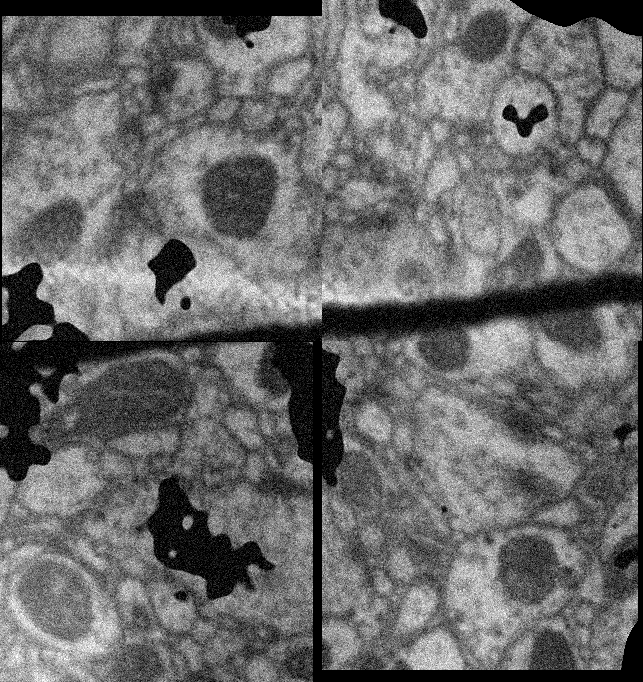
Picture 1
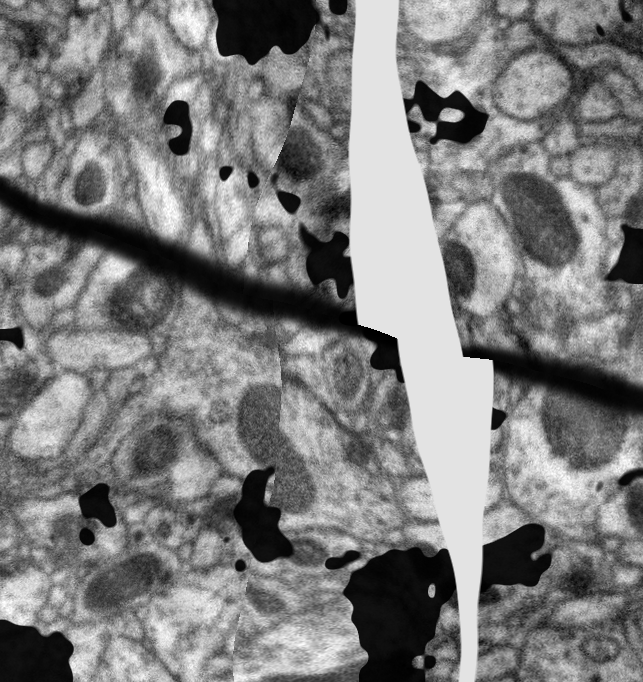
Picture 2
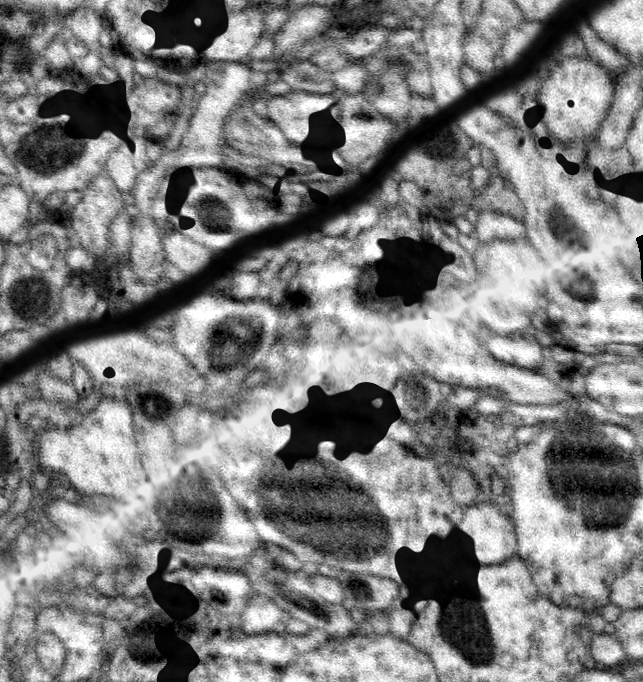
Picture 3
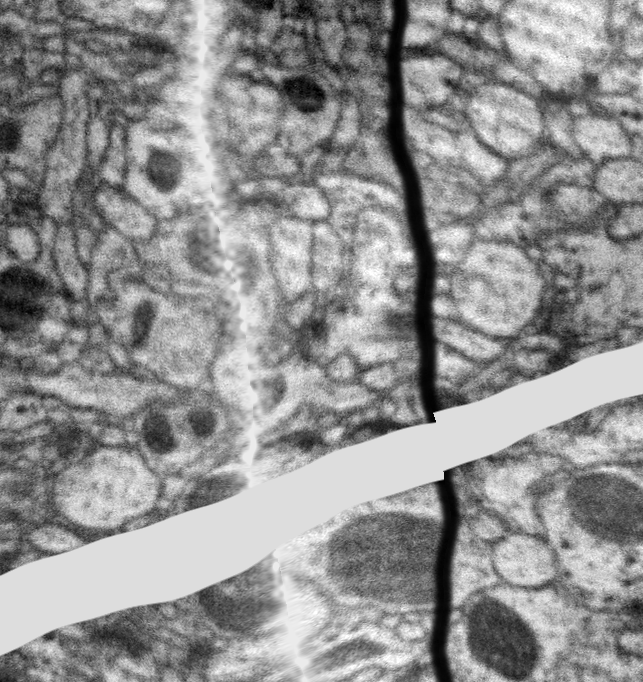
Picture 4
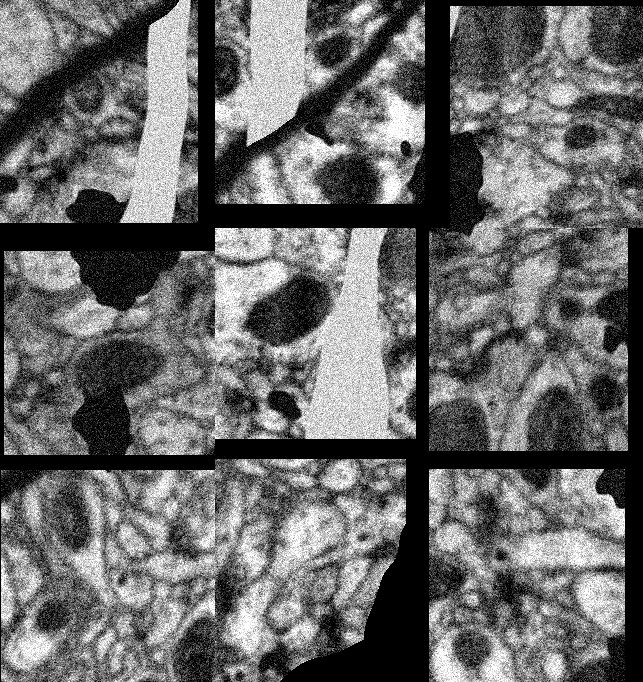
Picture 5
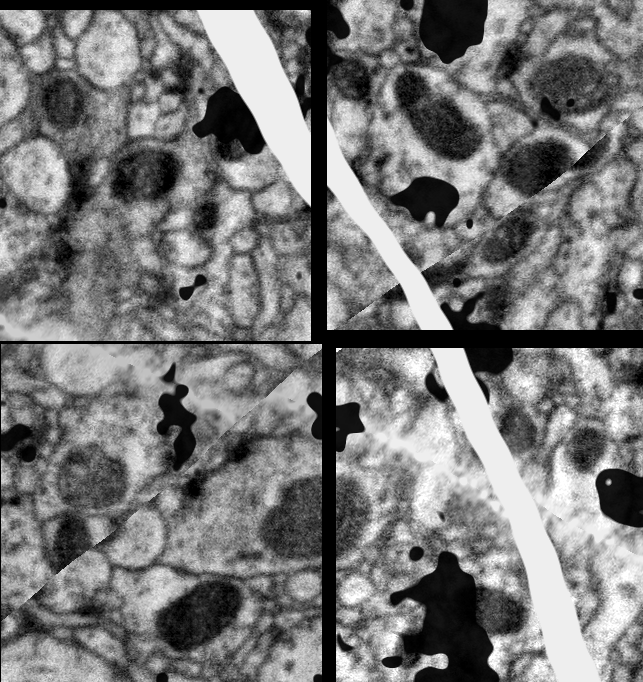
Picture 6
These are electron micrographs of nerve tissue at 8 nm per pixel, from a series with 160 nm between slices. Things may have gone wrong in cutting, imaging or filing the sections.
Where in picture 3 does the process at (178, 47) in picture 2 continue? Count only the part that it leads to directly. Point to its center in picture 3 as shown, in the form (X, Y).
(252, 136)

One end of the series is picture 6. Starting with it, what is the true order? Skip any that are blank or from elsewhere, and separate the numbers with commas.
6, 5, 4, 3, 2, 1

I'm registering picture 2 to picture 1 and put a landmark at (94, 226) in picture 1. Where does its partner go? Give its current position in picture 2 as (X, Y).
(19, 115)

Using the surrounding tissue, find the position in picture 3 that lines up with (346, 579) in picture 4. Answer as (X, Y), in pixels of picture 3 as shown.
(265, 507)

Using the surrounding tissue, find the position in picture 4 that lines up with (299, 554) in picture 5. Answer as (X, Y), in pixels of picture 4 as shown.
(89, 676)

